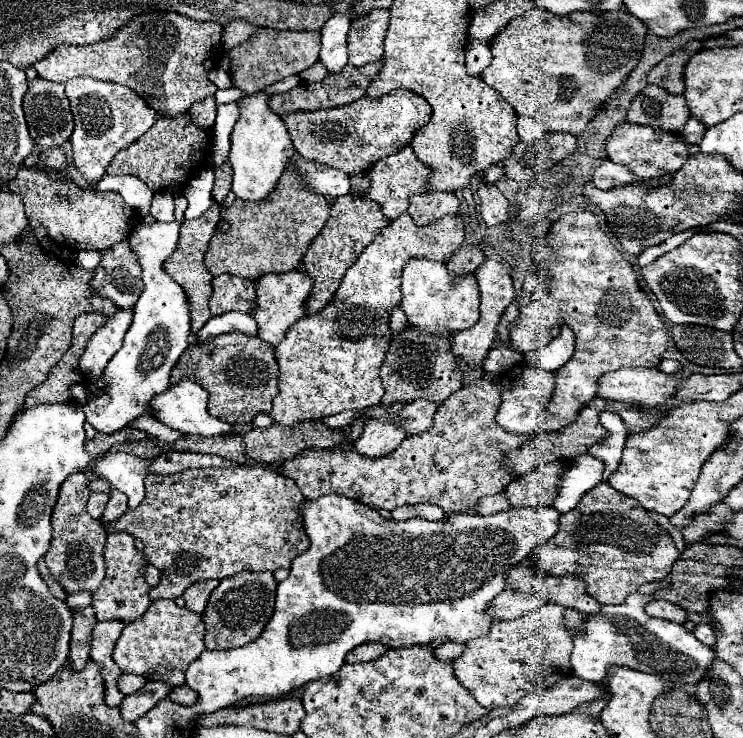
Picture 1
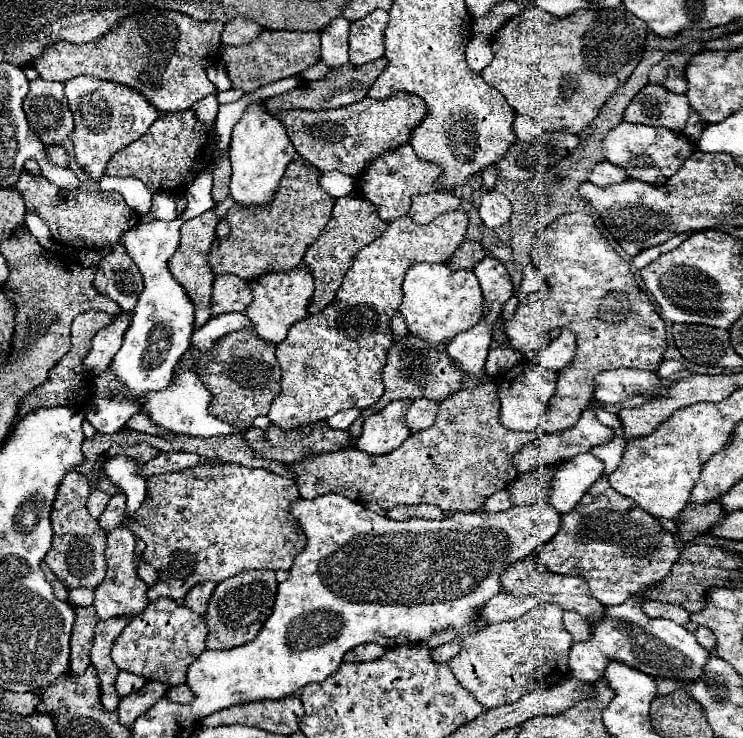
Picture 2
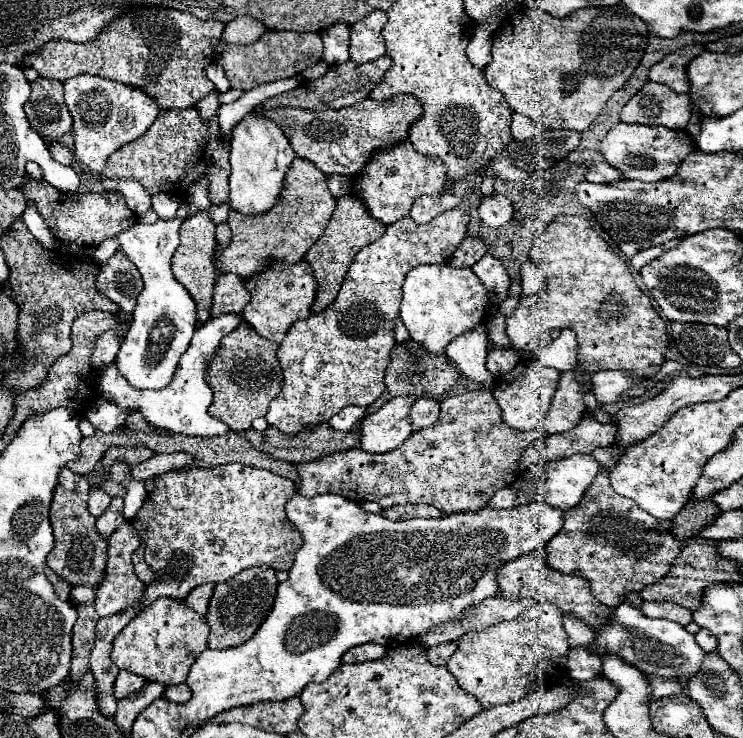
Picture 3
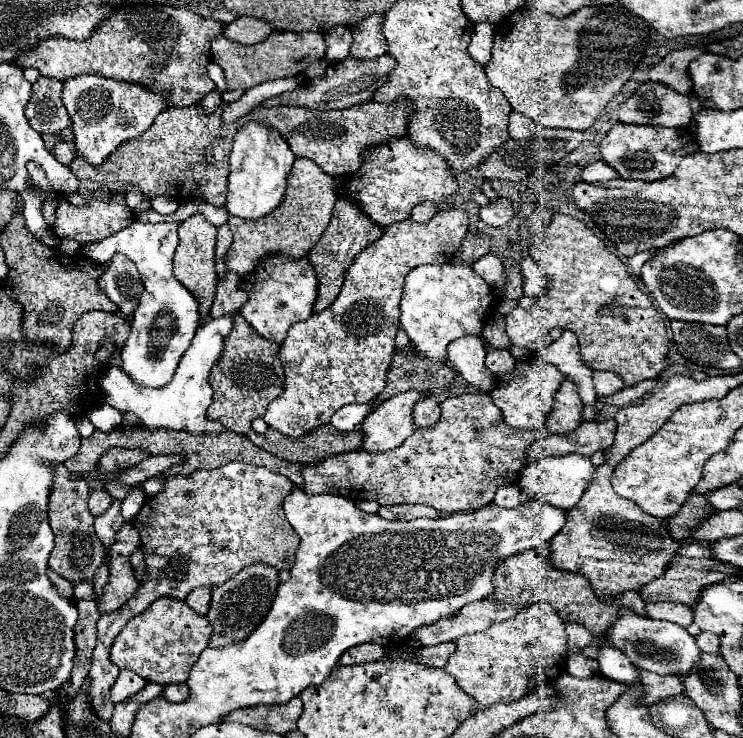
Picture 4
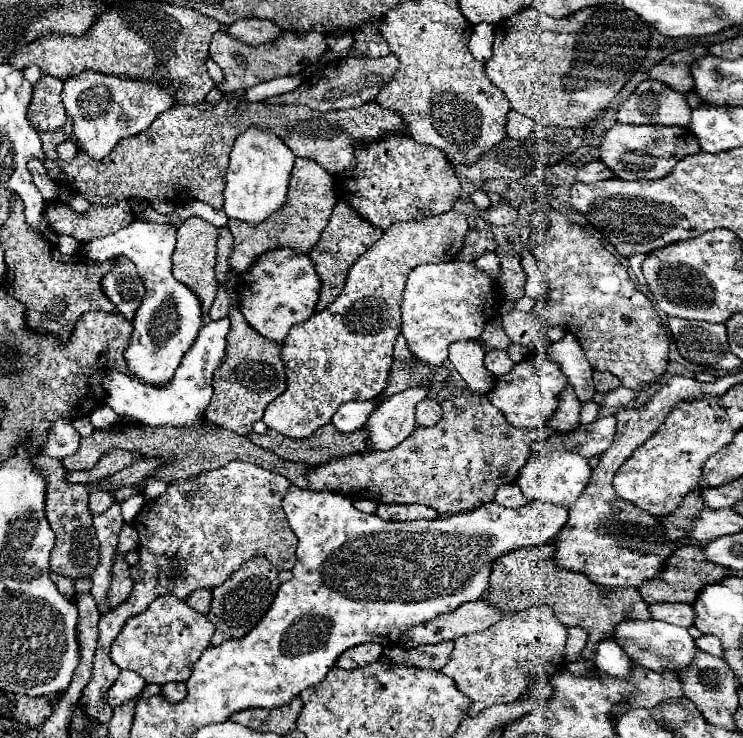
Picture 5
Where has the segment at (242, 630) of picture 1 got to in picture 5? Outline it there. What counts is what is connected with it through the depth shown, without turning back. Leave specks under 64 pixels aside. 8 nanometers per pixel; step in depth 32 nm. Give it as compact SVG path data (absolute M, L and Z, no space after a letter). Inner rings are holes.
M254 558L252 562L236 570L224 584L216 586L212 590L212 606L208 612L208 620L216 626L210 644L220 646L226 640L238 640L244 634L248 634L270 610L278 586L280 586L278 570L272 564L268 564L268 560L264 558Z

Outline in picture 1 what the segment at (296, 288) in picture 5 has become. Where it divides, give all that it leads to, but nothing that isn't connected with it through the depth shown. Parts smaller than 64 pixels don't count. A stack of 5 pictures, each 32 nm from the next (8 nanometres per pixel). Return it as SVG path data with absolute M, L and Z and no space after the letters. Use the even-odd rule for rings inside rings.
M296 268L296 270L290 270L290 272L284 272L284 274L264 274L258 282L256 282L256 312L254 312L254 318L258 322L258 330L260 330L260 338L272 346L278 346L288 328L300 320L304 314L304 302L308 298L312 290L312 278L302 270L302 268Z

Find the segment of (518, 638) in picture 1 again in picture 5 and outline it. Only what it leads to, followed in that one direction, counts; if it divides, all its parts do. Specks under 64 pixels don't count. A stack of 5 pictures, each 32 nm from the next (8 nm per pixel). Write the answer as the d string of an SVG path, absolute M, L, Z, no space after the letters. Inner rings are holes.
M532 606L528 610L520 610L508 618L502 618L498 624L492 624L490 628L474 634L466 634L454 640L454 652L450 654L448 664L442 668L442 672L450 678L454 678L456 686L470 696L472 706L468 710L468 716L476 716L484 708L500 702L514 702L518 700L532 684L550 678L564 666L564 646L566 646L566 626L560 626L554 612L548 606Z

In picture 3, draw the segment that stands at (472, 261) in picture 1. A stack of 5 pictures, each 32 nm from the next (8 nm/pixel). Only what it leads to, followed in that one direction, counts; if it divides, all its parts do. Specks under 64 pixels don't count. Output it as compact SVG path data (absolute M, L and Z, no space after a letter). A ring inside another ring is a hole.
M464 238L462 244L458 246L458 250L454 252L452 260L448 262L452 268L470 268L472 264L476 264L482 256L486 256L488 248L484 246L482 240L476 238Z

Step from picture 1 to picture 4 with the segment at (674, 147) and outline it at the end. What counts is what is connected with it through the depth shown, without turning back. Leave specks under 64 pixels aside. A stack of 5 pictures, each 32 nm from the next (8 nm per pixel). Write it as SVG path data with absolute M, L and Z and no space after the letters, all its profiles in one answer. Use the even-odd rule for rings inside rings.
M618 122L606 134L600 144L602 158L608 166L612 166L626 180L664 180L668 178L680 160L698 150L694 134L686 128L664 128L664 126L634 126Z

